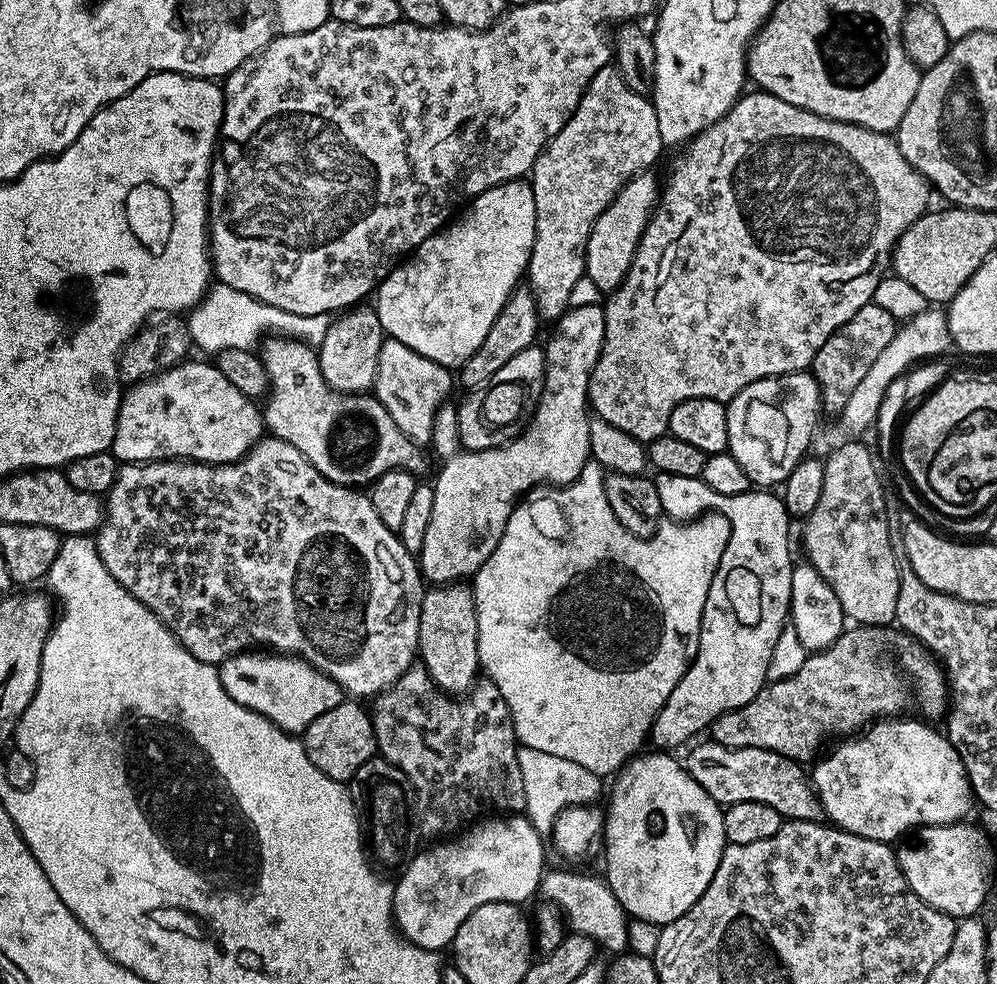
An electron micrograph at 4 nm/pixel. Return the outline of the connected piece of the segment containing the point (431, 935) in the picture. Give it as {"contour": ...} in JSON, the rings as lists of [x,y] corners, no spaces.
{"contour":[[[504,814],[499,818],[481,819],[455,838],[433,843],[436,844],[433,848],[421,847],[399,873],[400,881],[395,881],[392,889],[392,918],[401,937],[419,948],[444,950],[453,943],[459,927],[471,912],[484,903],[504,902],[520,906],[524,904],[523,900],[536,896],[541,876],[546,871],[544,844],[540,840],[543,840],[542,833],[529,822],[527,815]]]}

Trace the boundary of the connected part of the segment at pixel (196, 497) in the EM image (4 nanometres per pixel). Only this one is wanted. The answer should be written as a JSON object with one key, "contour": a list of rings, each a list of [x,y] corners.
{"contour":[[[268,434],[265,435],[259,442],[251,448],[246,455],[240,460],[234,461],[232,464],[198,464],[190,460],[153,460],[151,464],[126,464],[121,463],[116,473],[116,481],[114,486],[106,494],[106,499],[103,501],[104,506],[104,521],[100,523],[100,527],[94,536],[96,552],[102,558],[102,562],[106,566],[106,570],[110,570],[110,574],[114,574],[116,581],[121,584],[128,593],[134,598],[138,598],[138,602],[142,602],[142,606],[146,606],[156,617],[159,618],[166,627],[172,631],[172,635],[179,640],[180,645],[184,647],[190,654],[194,654],[194,658],[198,658],[202,662],[213,666],[220,666],[223,660],[239,657],[241,652],[247,652],[255,649],[257,646],[267,646],[269,649],[275,650],[280,654],[288,654],[293,651],[292,636],[300,644],[309,644],[312,647],[312,652],[315,663],[324,666],[328,664],[326,671],[328,677],[334,683],[340,685],[345,693],[352,698],[364,698],[360,696],[369,696],[375,698],[382,692],[387,692],[394,682],[398,682],[398,678],[402,678],[402,674],[407,668],[413,667],[414,661],[418,656],[418,626],[420,625],[420,611],[422,610],[422,602],[424,601],[424,593],[426,591],[425,581],[420,575],[417,557],[412,556],[406,550],[406,546],[402,546],[399,535],[392,532],[386,526],[382,526],[382,518],[378,518],[378,514],[374,514],[374,506],[371,499],[367,495],[364,496],[363,491],[357,490],[352,486],[341,486],[330,482],[323,476],[317,468],[314,467],[290,442],[282,441],[278,437]]]}

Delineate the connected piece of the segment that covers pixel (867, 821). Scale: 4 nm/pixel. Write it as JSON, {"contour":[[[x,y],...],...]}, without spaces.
{"contour":[[[885,718],[873,723],[863,734],[837,743],[840,745],[825,760],[817,759],[816,769],[811,769],[810,779],[823,815],[844,832],[871,840],[896,842],[899,836],[907,837],[913,830],[963,821],[972,804],[974,808],[972,783],[964,759],[947,735],[943,731],[935,732],[923,724],[926,723],[923,719],[900,719]]]}

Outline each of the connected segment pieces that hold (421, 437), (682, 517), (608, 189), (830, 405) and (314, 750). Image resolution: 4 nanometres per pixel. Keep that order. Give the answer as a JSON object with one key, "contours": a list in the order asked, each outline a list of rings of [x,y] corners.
{"contours":[[[[385,339],[378,354],[374,395],[382,402],[382,406],[386,406],[398,430],[409,436],[413,444],[424,446],[429,443],[435,412],[449,399],[448,391],[452,384],[454,388],[454,376],[449,369],[438,362],[430,362],[430,358],[422,358],[422,354],[410,350],[410,346],[404,346],[402,342]]],[[[659,473],[655,477],[658,498],[662,498],[664,516],[676,522],[687,522],[705,515],[709,510],[720,512],[730,522],[730,542],[722,562],[718,562],[714,578],[710,582],[710,594],[702,614],[700,641],[696,656],[686,670],[686,674],[674,686],[674,694],[666,698],[655,723],[652,724],[650,740],[657,749],[676,750],[679,744],[687,742],[691,736],[707,729],[722,714],[746,706],[765,687],[767,666],[770,663],[774,646],[778,643],[785,625],[790,620],[790,582],[792,581],[792,548],[788,545],[788,523],[790,517],[783,499],[772,490],[753,490],[746,494],[718,494],[710,490],[699,476],[678,478],[674,474]]],[[[609,66],[598,70],[598,74],[594,74],[588,84],[580,105],[570,113],[562,130],[558,130],[558,134],[551,136],[545,144],[530,173],[536,229],[526,284],[532,289],[541,321],[555,322],[568,310],[573,303],[572,291],[579,286],[580,279],[583,281],[586,276],[586,246],[594,222],[598,222],[606,206],[610,206],[612,199],[623,190],[628,181],[651,169],[648,167],[659,158],[660,151],[665,151],[665,148],[662,134],[658,134],[658,114],[654,114],[651,99],[634,94],[634,90],[626,86],[619,68]]],[[[870,303],[862,306],[850,322],[846,322],[822,345],[822,350],[814,358],[810,369],[820,387],[820,403],[825,413],[839,414],[850,399],[855,386],[869,373],[870,367],[877,361],[878,354],[889,345],[898,329],[898,322],[882,306]]],[[[345,698],[334,710],[326,710],[322,718],[314,718],[310,726],[302,733],[304,749],[308,756],[330,778],[348,782],[368,760],[377,755],[376,726],[373,717],[363,708],[363,703],[352,698]]]]}

